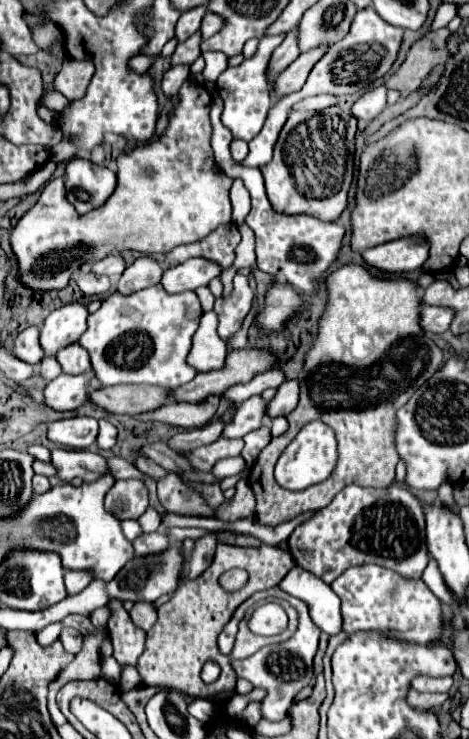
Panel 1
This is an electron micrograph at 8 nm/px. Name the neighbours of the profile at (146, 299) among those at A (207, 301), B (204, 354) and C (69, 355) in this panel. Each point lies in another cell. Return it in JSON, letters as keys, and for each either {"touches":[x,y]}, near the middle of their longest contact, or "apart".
{"A":{"touches":[198,301]},"B":{"touches":[191,346]},"C":{"touches":[87,352]}}

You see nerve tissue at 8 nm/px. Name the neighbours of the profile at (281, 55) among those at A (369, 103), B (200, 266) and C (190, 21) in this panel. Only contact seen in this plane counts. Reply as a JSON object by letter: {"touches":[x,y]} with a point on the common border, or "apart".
{"A":"apart","B":"apart","C":"apart"}

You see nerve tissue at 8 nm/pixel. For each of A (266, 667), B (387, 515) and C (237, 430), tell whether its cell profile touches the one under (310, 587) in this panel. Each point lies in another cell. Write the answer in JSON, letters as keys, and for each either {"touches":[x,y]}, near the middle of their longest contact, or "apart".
{"A":{"touches":[304,603]},"B":{"touches":[313,574]},"C":"apart"}

